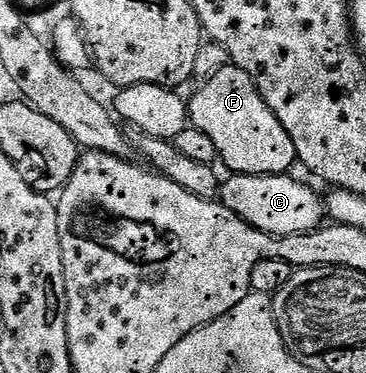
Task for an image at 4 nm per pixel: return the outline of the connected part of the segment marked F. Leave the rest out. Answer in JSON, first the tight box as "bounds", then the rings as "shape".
{"bounds":[189,66,297,176],"shape":[[[228,66],[204,79],[200,84],[203,85],[196,90],[195,97],[190,97],[189,100],[189,124],[190,127],[201,130],[209,134],[209,138],[213,138],[213,146],[217,146],[219,160],[228,168],[228,173],[241,176],[282,176],[290,173],[291,167],[296,167],[297,157],[293,138],[285,134],[285,126],[277,122],[273,110],[269,110],[265,98],[261,98],[257,86],[249,78],[249,74],[245,74],[245,70]]]}

